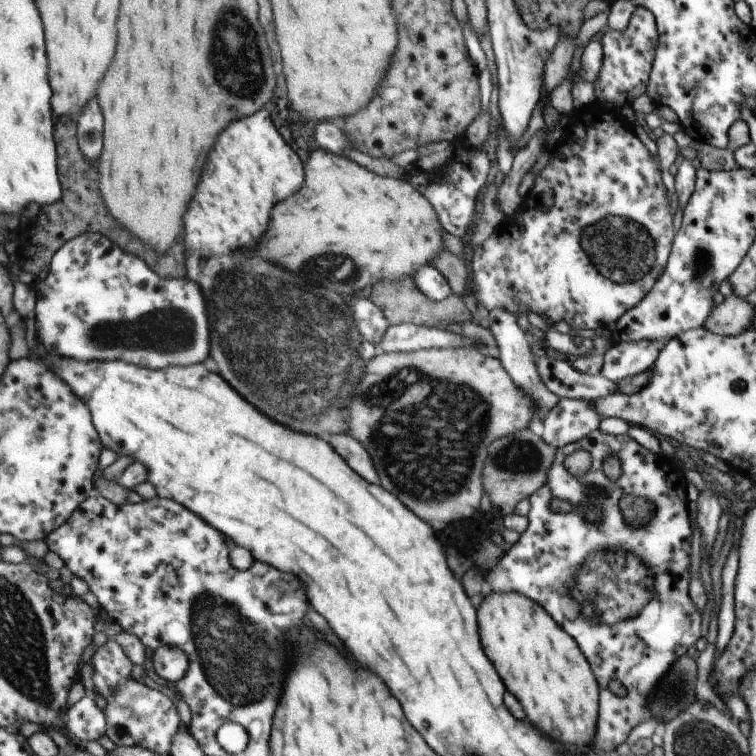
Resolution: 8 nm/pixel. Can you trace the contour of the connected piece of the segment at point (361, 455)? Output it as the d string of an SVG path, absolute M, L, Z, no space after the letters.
M339 433L332 434L328 442L347 464L351 464L351 470L355 470L357 474L363 474L367 482L375 482L375 486L379 484L379 478L367 456L367 450L358 440L345 433Z

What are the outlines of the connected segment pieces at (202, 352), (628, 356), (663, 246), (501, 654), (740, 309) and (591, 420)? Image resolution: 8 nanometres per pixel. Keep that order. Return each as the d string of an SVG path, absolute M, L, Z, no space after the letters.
M83 233L67 241L52 258L46 279L34 289L36 337L43 336L43 346L53 354L83 362L123 360L153 370L199 364L211 354L209 314L201 286L189 278L161 278L145 260L115 246L101 233Z
M613 340L611 346L602 354L602 367L599 373L614 383L627 377L634 377L637 373L651 369L665 343L665 341Z
M590 108L578 113L572 111L563 126L563 138L548 156L545 167L535 176L535 187L531 194L525 194L517 212L511 216L504 216L494 231L478 246L473 248L471 264L469 264L469 301L478 302L485 310L503 309L516 317L525 317L528 312L535 312L540 317L546 317L553 324L559 321L568 324L569 329L578 334L585 329L598 329L600 326L609 326L618 320L627 310L633 309L643 297L653 288L655 281L661 276L665 268L665 260L669 257L669 244L673 238L669 202L665 198L665 186L661 184L661 174L651 160L647 148L639 142L633 134L610 111L601 111L599 108Z
M511 591L491 592L479 604L479 634L483 634L487 658L491 658L495 666L499 666L499 674L503 674L507 690L519 698L521 706L527 712L527 720L533 726L539 726L539 730L551 736L551 740L557 740L567 748L587 746L595 730L599 693L597 682L577 643L551 620L547 611L522 594Z
M731 294L714 306L701 327L716 335L734 336L743 332L751 324L753 317L753 306Z
M559 399L542 418L540 437L557 450L581 440L597 429L601 417L591 402Z

